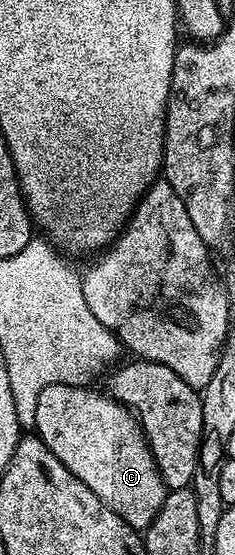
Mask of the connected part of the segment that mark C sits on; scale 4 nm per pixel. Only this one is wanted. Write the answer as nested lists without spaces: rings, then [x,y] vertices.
[[[52,384],[47,386],[39,394],[39,406],[35,406],[35,432],[41,440],[87,486],[106,504],[123,522],[138,530],[149,527],[150,522],[159,514],[163,506],[167,489],[163,478],[157,469],[157,463],[153,460],[153,455],[149,449],[149,444],[145,440],[145,433],[141,431],[141,425],[137,423],[137,417],[129,411],[125,405],[114,400],[112,396],[104,391],[92,392],[92,387],[76,388],[66,384]]]

